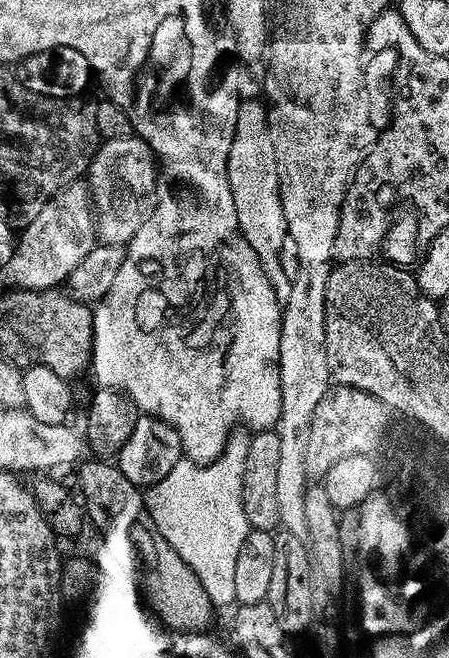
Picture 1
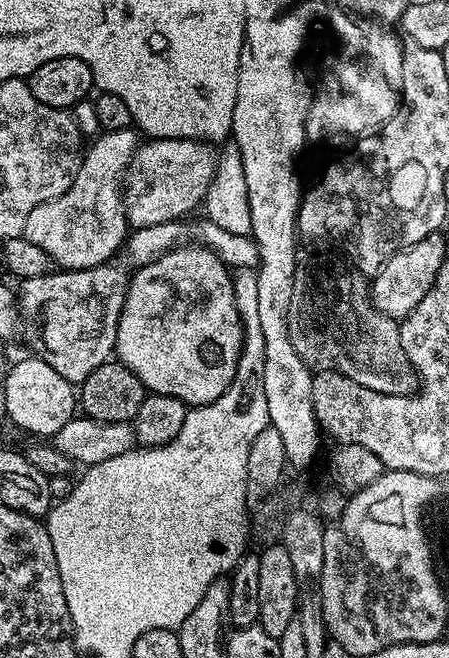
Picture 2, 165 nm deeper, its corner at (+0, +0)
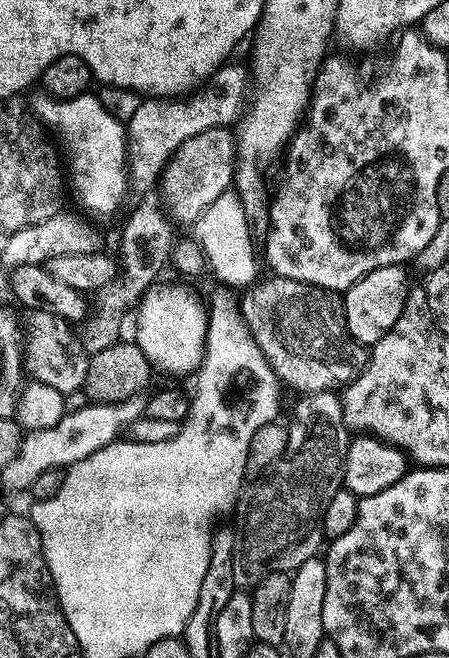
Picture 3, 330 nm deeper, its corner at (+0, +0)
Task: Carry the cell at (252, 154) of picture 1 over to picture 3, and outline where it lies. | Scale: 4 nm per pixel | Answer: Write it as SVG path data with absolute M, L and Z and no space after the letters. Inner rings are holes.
M229 190L218 194L210 206L196 219L194 240L204 252L207 271L212 271L224 284L232 288L247 290L256 283L256 260L258 264L258 248L252 245L252 228L248 225L248 212L244 209L241 193Z

